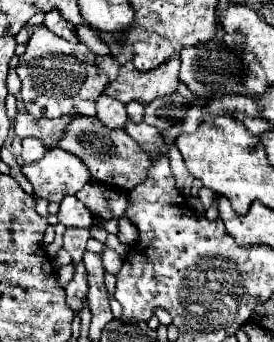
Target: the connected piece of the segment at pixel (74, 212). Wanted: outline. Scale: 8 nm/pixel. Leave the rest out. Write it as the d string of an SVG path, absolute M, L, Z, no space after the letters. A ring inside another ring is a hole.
M68 195L60 203L58 221L66 227L92 227L92 213L74 195Z

